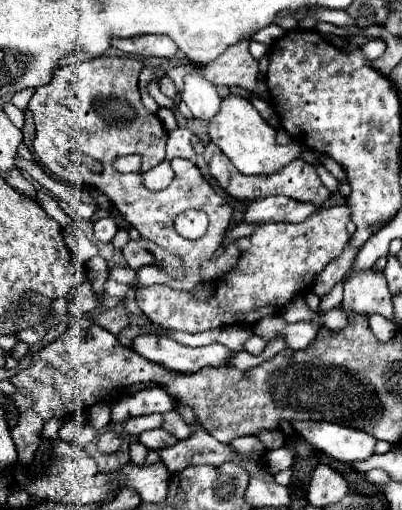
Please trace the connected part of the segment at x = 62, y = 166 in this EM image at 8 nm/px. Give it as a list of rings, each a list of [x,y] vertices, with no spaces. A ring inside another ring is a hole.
[[[96,57],[80,61],[74,65],[64,65],[56,71],[54,79],[48,85],[36,89],[34,97],[28,103],[28,109],[34,113],[36,137],[34,153],[40,163],[58,179],[66,179],[73,186],[92,186],[100,189],[114,207],[124,215],[124,219],[138,229],[138,233],[154,241],[158,247],[172,251],[184,263],[186,277],[174,279],[164,271],[164,267],[146,265],[138,269],[138,285],[162,283],[182,291],[194,291],[198,283],[198,267],[202,261],[208,261],[212,253],[220,247],[222,235],[230,225],[232,207],[228,201],[218,195],[212,185],[202,177],[200,169],[188,159],[172,159],[174,181],[162,191],[148,191],[140,175],[166,157],[166,129],[162,121],[144,109],[138,91],[138,75],[142,63],[134,57]],[[122,155],[142,155],[142,169],[138,173],[120,173],[114,163]],[[186,209],[200,209],[208,215],[208,231],[204,237],[190,241],[180,237],[174,231],[174,219]]]

